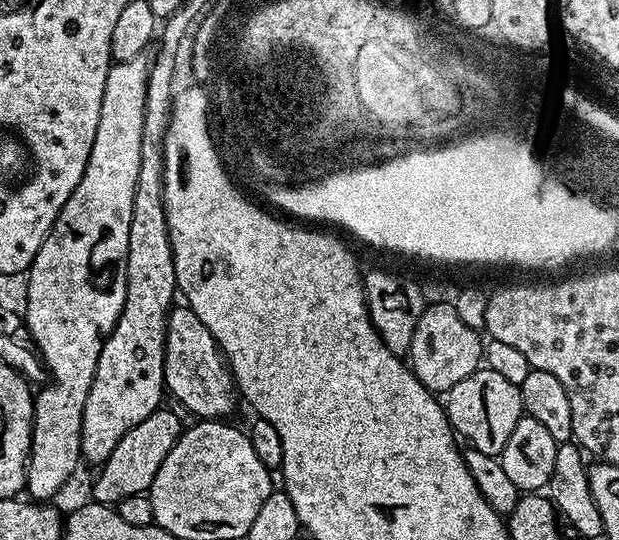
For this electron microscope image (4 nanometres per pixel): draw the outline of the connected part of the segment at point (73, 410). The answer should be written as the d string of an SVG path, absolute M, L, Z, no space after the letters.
M146 55L129 58L129 62L112 63L105 78L101 119L97 121L97 138L93 138L93 150L89 150L85 174L81 182L77 182L77 190L69 194L69 202L65 202L28 271L27 308L22 318L35 348L43 357L43 367L49 373L49 380L51 376L51 384L44 383L40 392L38 389L35 412L31 416L31 457L27 460L25 492L32 501L54 501L54 496L74 474L75 467L81 464L82 410L97 370L97 358L101 358L101 346L115 328L125 306L129 222L133 218L133 194L137 190L137 174L141 170L145 98L150 73L151 66Z

